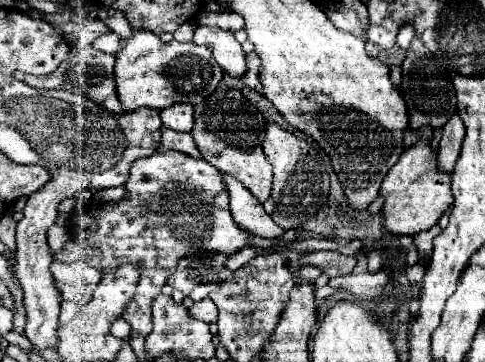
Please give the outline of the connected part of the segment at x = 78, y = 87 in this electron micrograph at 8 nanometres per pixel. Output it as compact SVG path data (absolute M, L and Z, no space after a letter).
M72 46L70 56L56 68L56 72L52 72L48 76L16 74L16 78L24 80L26 84L32 84L34 88L56 88L56 90L68 90L68 92L82 94L82 96L90 98L92 102L104 106L108 112L120 114L122 106L120 106L118 96L116 96L116 84L114 84L114 74L112 74L114 62L116 62L116 56L104 54L92 46Z

